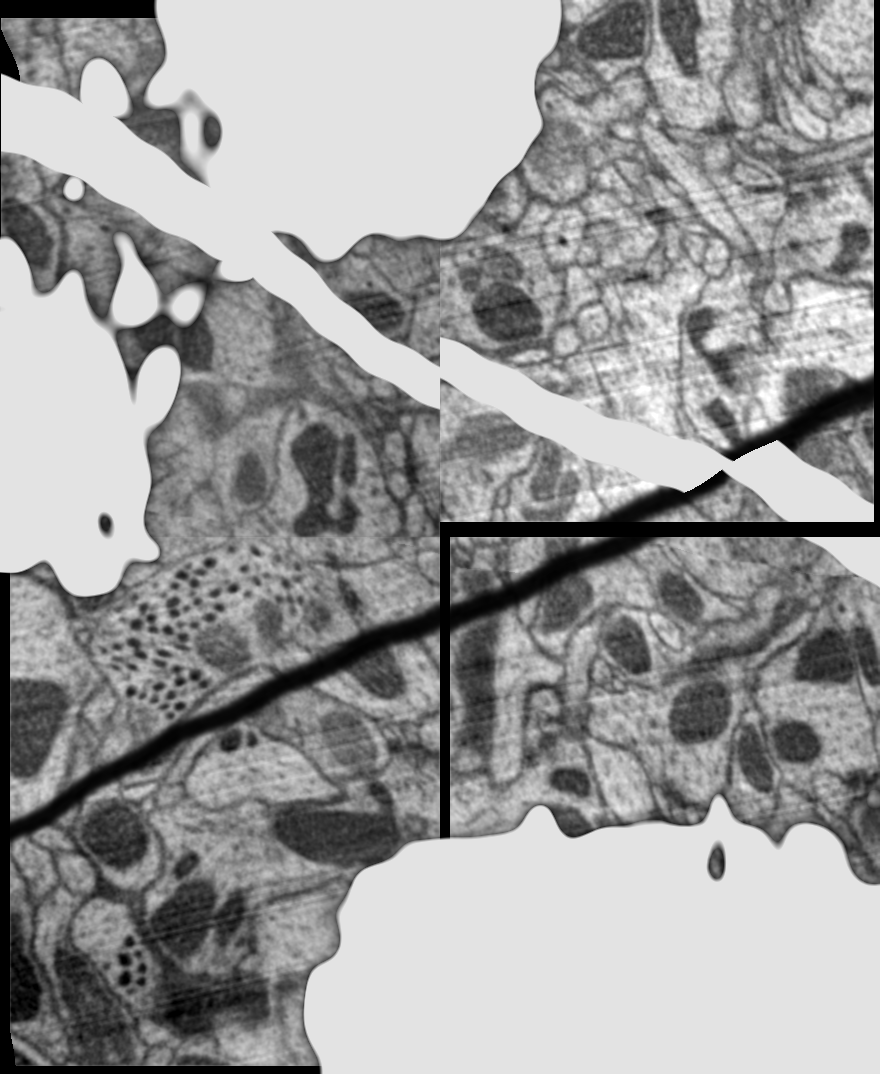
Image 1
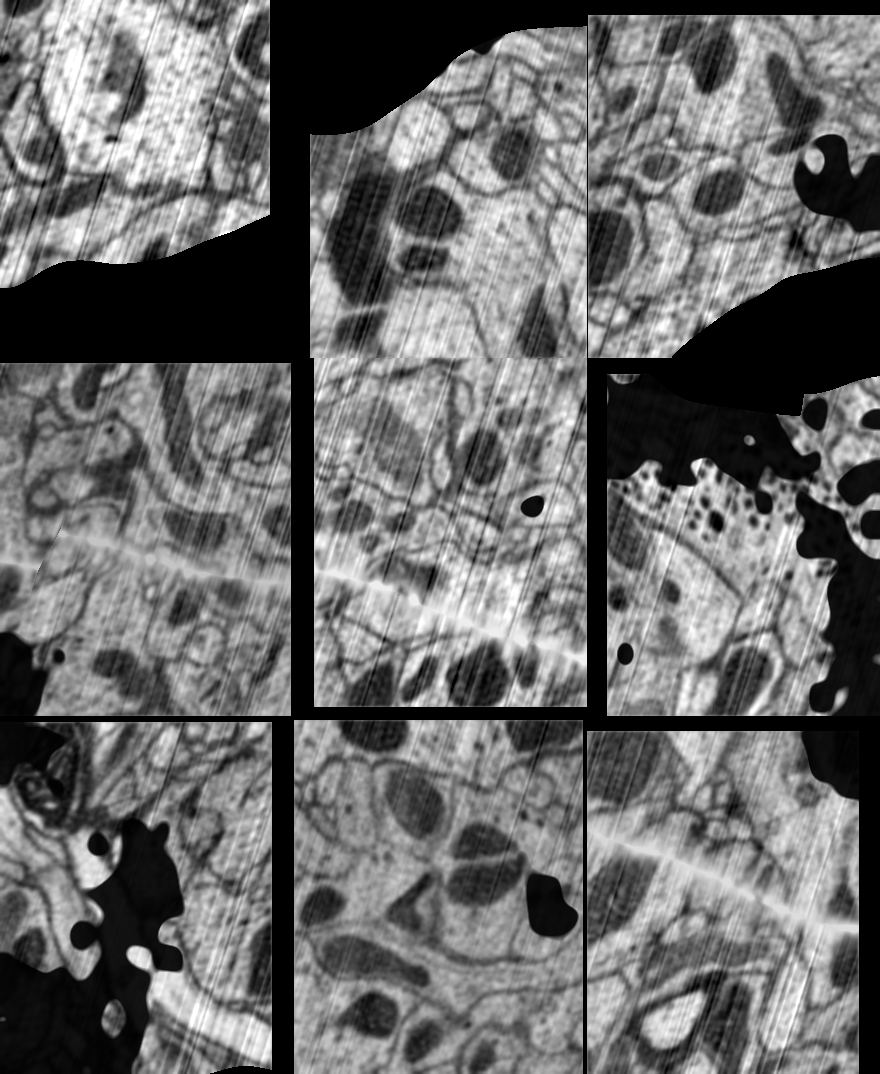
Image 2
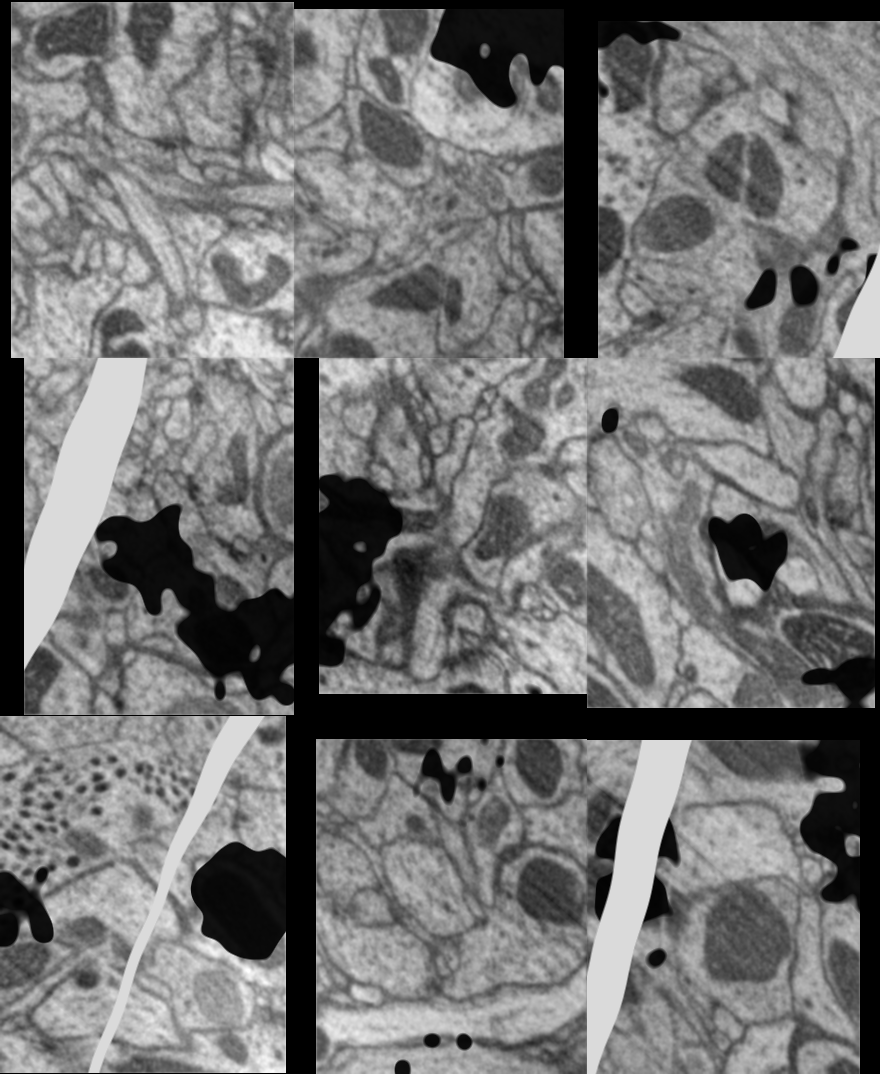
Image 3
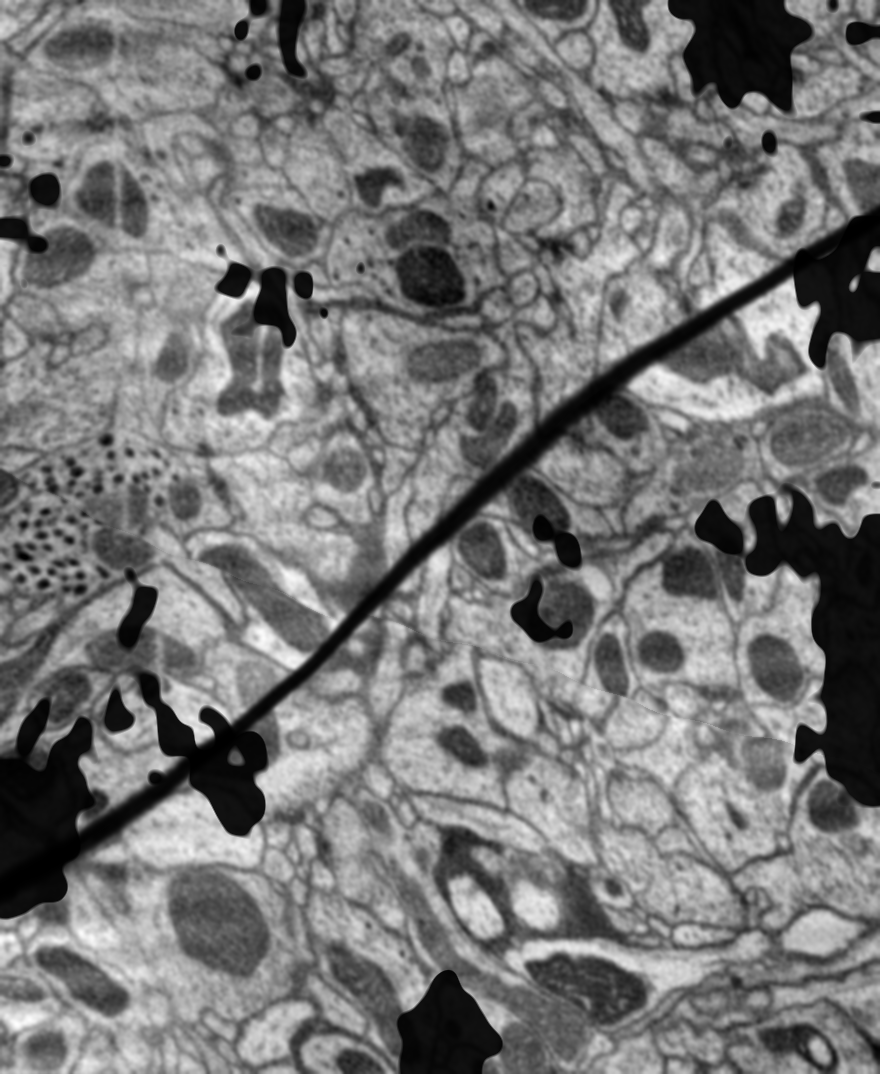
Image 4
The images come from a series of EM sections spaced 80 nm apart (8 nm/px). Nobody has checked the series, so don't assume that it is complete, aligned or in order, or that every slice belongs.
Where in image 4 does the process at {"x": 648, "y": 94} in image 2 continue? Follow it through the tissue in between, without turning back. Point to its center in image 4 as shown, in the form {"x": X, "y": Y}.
{"x": 670, "y": 757}

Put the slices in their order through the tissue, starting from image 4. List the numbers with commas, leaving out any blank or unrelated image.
4, 1, 3, 2

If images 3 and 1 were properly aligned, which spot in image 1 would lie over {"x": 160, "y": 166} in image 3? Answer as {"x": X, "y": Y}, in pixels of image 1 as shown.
{"x": 721, "y": 157}

